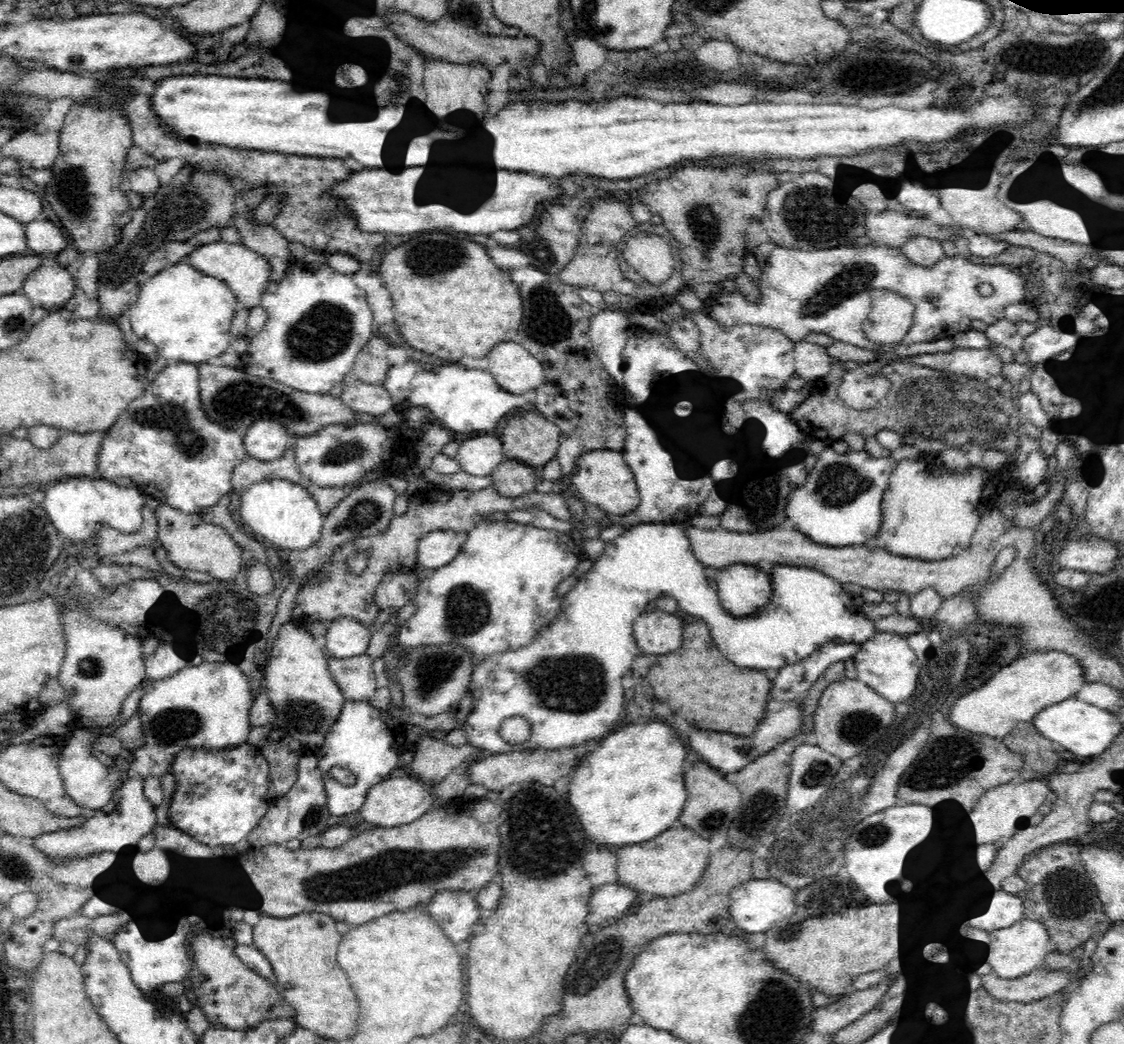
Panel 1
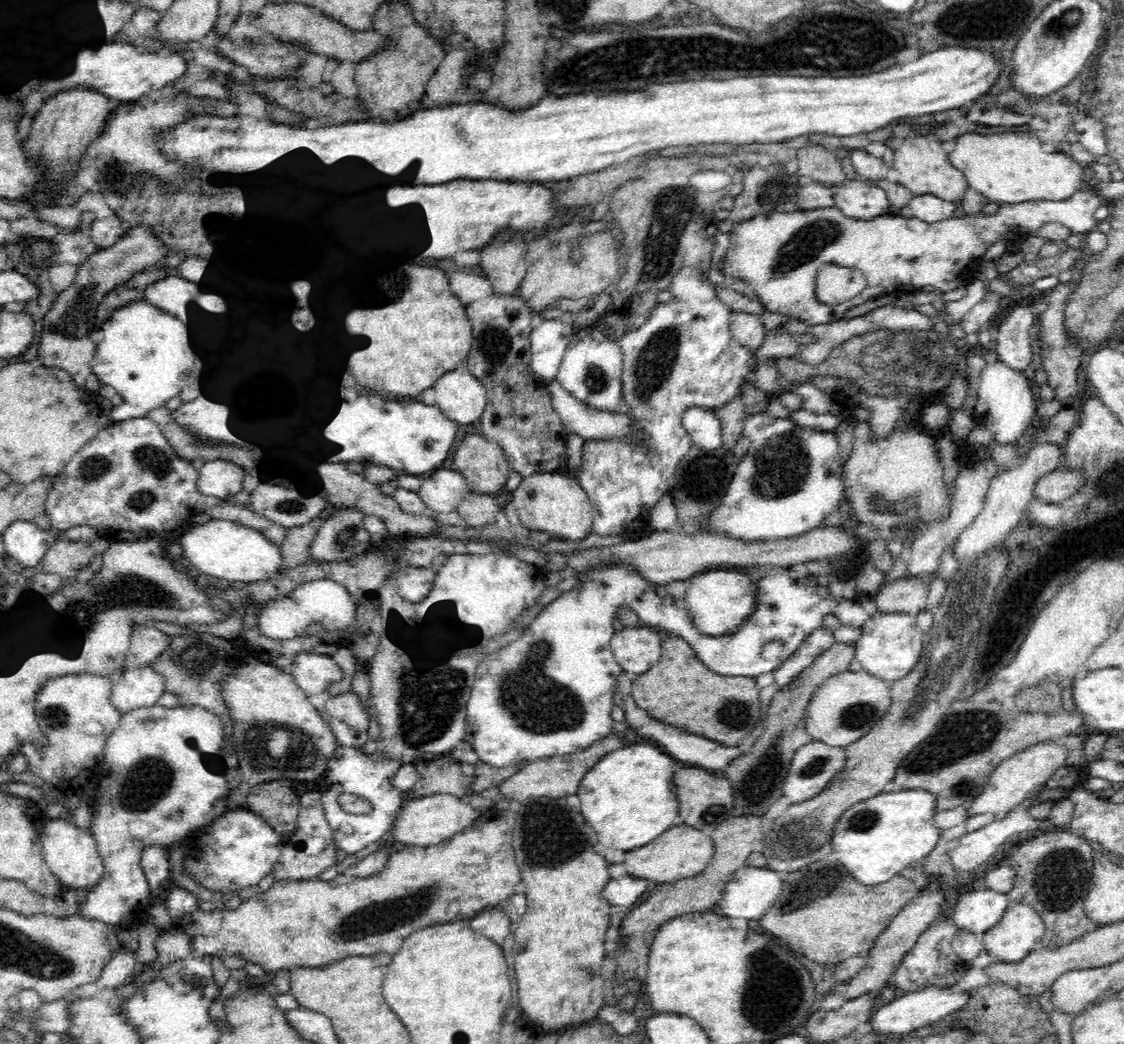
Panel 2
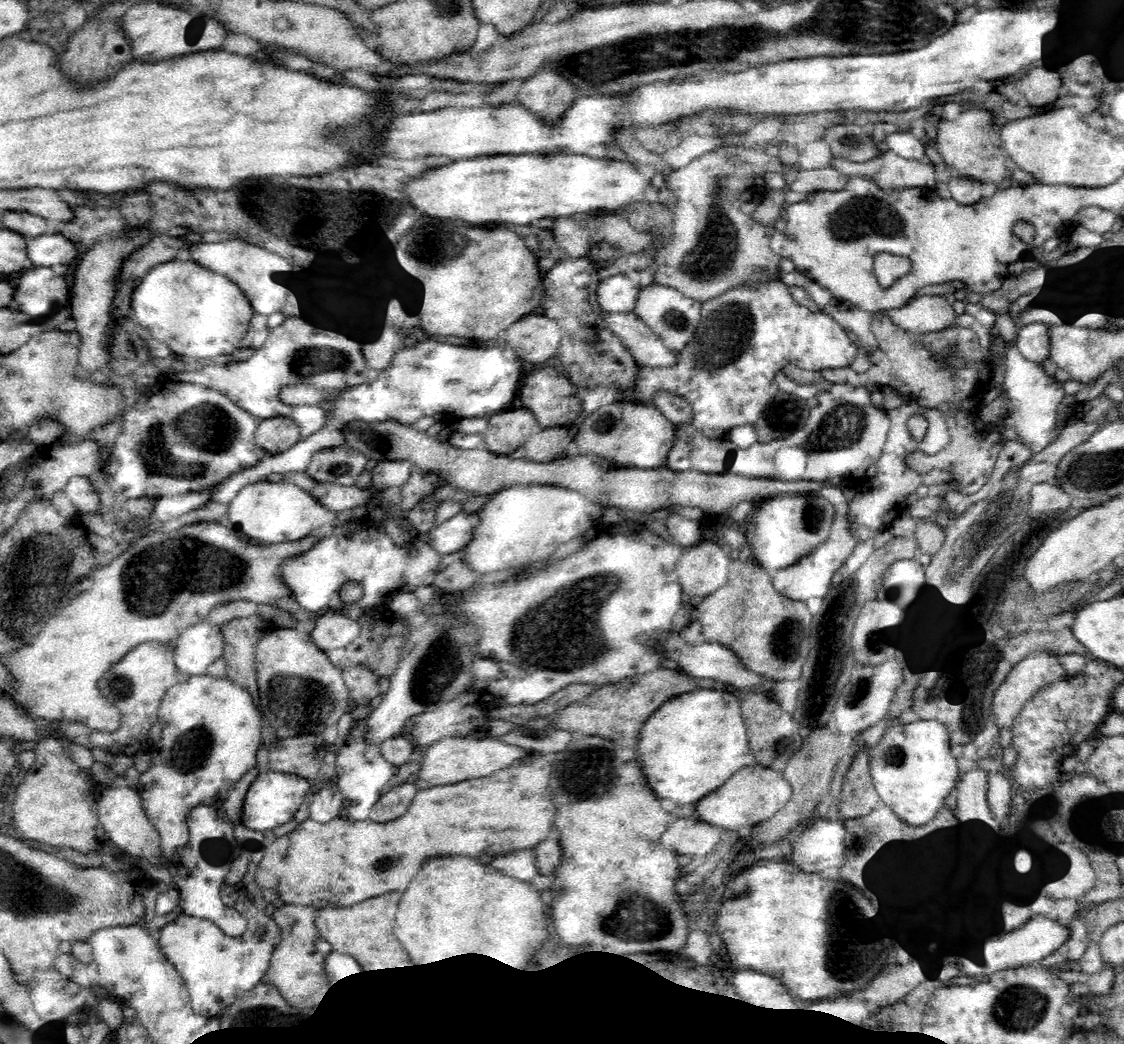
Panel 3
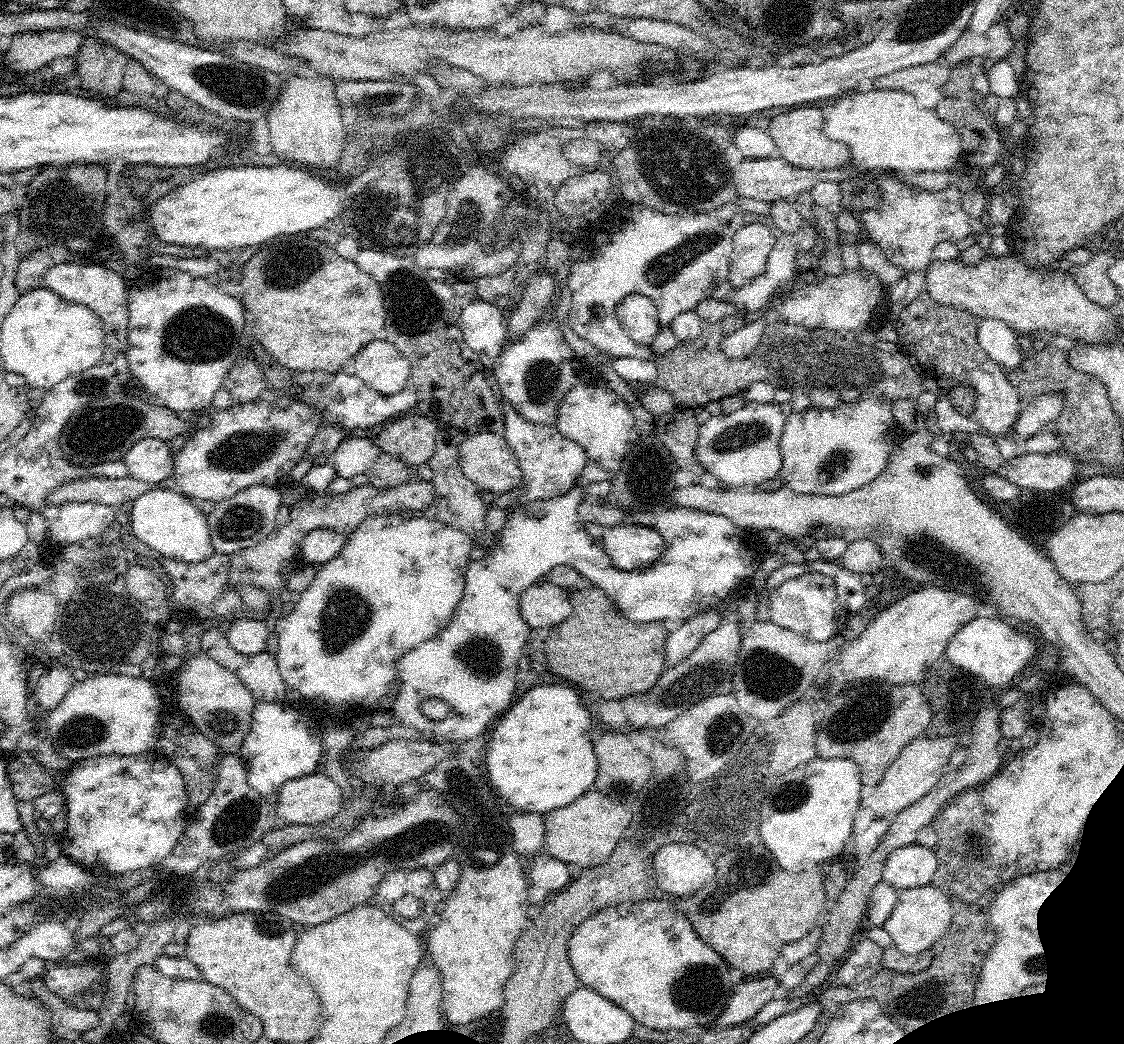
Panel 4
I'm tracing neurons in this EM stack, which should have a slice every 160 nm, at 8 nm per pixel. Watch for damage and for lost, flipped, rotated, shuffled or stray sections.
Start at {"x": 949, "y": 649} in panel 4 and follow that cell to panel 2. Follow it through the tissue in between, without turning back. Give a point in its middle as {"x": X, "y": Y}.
{"x": 1112, "y": 700}

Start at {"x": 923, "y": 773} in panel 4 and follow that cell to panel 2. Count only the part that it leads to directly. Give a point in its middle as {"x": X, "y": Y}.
{"x": 1013, "y": 781}

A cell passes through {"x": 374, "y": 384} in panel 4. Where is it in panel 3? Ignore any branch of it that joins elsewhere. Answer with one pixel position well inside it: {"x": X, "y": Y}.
{"x": 535, "y": 339}

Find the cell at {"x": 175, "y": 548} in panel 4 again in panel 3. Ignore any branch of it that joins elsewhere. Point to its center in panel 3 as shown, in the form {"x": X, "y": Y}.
{"x": 278, "y": 513}

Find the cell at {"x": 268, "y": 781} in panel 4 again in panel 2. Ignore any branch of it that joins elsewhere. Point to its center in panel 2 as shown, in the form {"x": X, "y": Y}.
{"x": 357, "y": 772}

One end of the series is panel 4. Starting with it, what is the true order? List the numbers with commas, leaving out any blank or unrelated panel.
4, 1, 2, 3

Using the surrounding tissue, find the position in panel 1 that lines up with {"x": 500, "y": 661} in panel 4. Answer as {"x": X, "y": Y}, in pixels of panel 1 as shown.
{"x": 600, "y": 689}

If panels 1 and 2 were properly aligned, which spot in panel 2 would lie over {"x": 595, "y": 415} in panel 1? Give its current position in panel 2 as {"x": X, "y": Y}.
{"x": 540, "y": 441}

